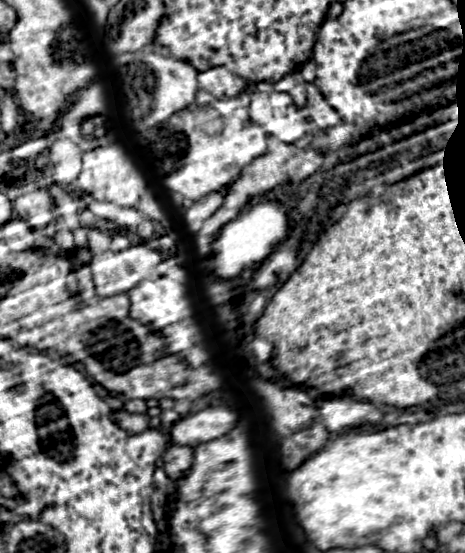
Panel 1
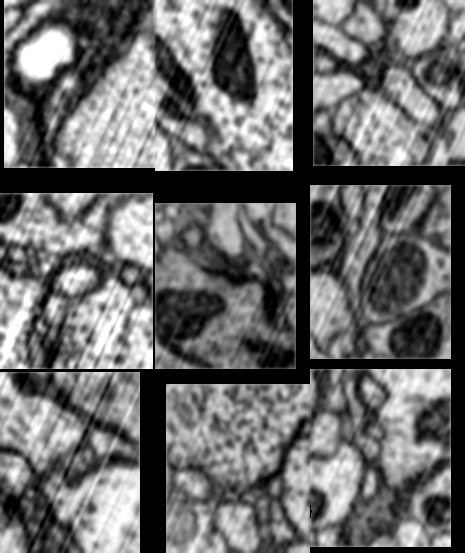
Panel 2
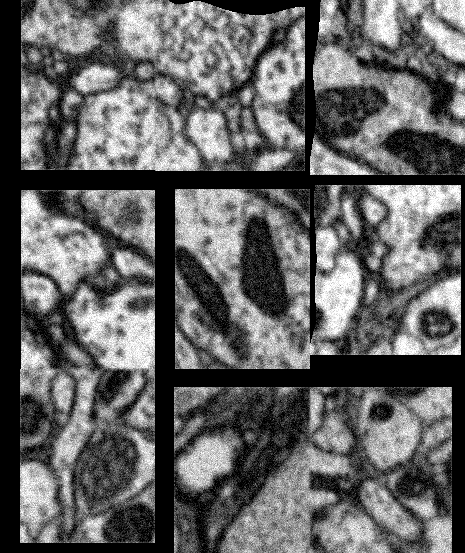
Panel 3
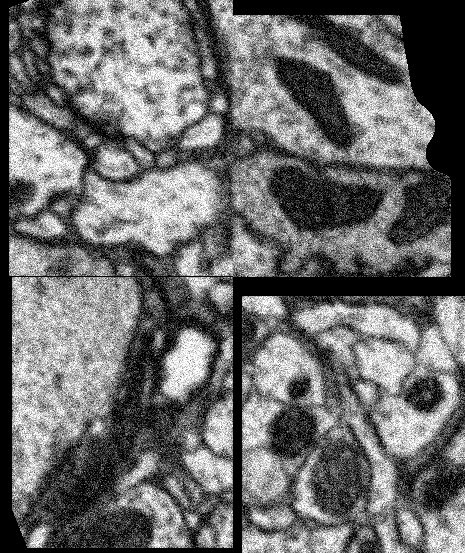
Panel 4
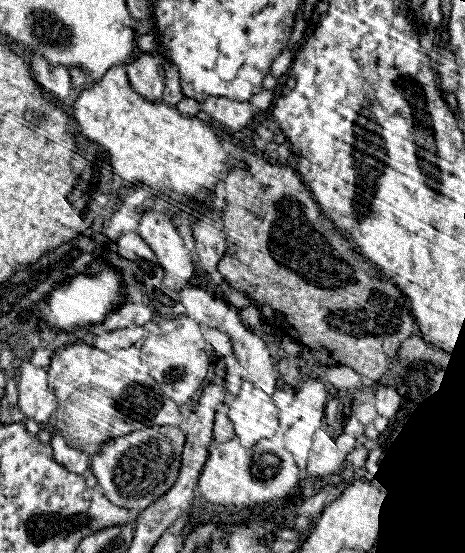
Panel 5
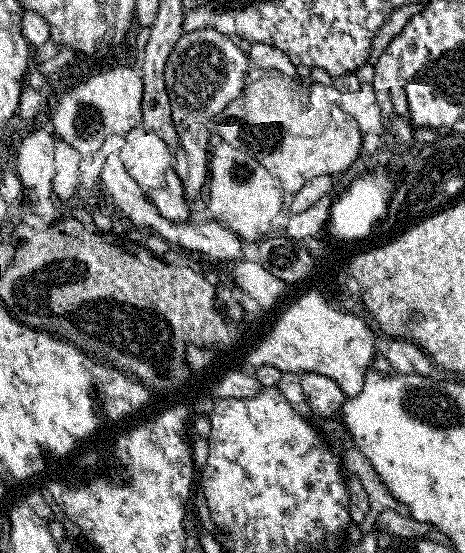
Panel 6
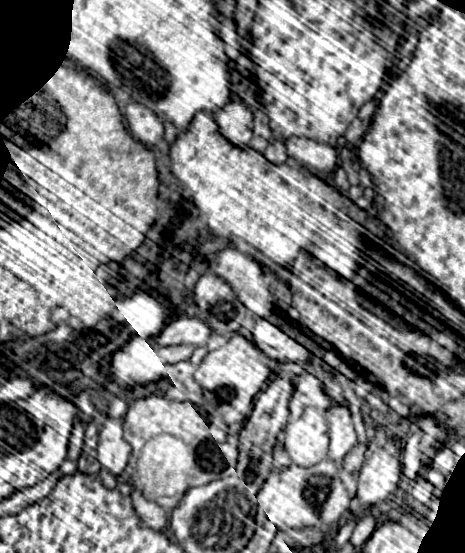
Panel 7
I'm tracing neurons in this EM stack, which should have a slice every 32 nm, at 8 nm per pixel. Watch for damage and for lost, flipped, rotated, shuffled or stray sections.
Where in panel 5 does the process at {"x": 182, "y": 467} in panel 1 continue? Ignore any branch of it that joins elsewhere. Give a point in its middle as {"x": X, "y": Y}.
{"x": 263, "y": 100}

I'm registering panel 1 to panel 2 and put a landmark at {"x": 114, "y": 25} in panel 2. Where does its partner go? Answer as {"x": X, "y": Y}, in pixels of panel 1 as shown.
{"x": 327, "y": 194}

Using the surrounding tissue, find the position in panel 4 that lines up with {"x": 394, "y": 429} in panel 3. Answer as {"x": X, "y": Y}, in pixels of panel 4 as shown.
{"x": 281, "y": 376}

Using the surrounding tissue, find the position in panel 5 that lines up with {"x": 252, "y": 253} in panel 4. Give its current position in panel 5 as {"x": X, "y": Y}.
{"x": 216, "y": 238}

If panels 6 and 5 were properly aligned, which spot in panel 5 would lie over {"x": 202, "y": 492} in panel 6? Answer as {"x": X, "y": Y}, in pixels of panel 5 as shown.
{"x": 293, "y": 32}

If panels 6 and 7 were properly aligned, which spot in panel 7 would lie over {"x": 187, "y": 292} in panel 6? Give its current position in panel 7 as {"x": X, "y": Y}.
{"x": 324, "y": 313}

